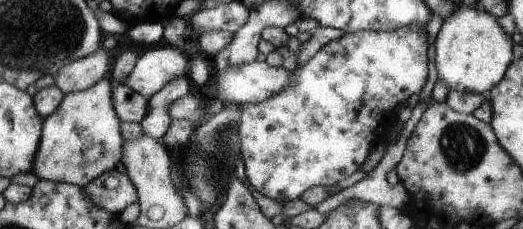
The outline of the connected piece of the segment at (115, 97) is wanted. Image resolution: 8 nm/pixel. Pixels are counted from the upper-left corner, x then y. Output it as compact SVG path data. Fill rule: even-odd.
M124 84L111 90L111 101L121 122L139 123L147 112L148 99Z

